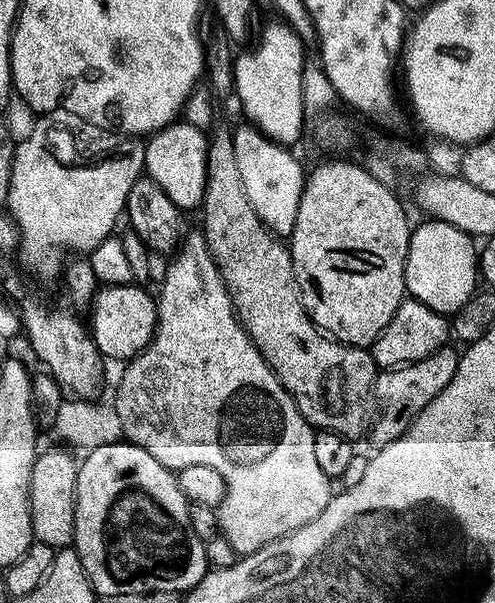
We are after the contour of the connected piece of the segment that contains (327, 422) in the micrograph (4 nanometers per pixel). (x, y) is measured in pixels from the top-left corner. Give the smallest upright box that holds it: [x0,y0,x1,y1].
[202,127,378,437]

